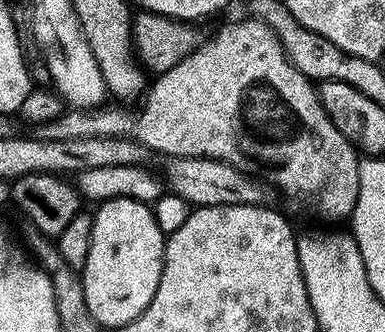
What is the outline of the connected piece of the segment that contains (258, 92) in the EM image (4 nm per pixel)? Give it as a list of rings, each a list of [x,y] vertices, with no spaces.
[[[252,18],[237,20],[234,24],[225,24],[217,33],[210,35],[204,44],[198,46],[193,53],[187,55],[177,66],[171,67],[171,70],[158,75],[153,84],[148,85],[143,99],[140,101],[141,109],[134,114],[129,106],[113,106],[117,108],[105,108],[98,106],[92,110],[65,110],[55,119],[49,120],[46,124],[38,124],[35,128],[35,135],[39,140],[67,140],[69,138],[87,138],[88,136],[129,136],[137,140],[143,146],[149,148],[150,153],[157,154],[162,152],[162,157],[170,156],[206,156],[212,160],[226,160],[231,166],[235,166],[240,172],[247,172],[250,176],[260,178],[268,182],[274,189],[278,188],[295,207],[301,212],[306,212],[309,216],[314,216],[317,220],[345,220],[348,221],[355,210],[355,202],[359,198],[359,159],[358,149],[353,147],[353,143],[331,122],[327,110],[323,106],[319,95],[319,88],[314,81],[309,80],[287,58],[279,38],[263,22]]]

